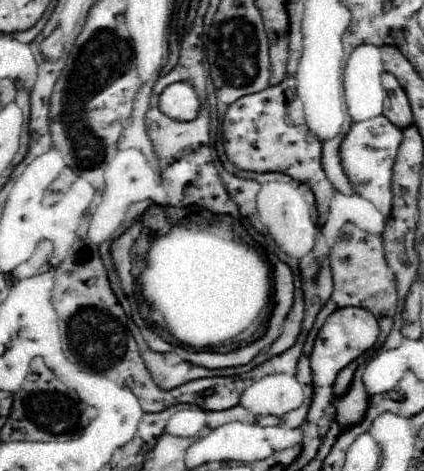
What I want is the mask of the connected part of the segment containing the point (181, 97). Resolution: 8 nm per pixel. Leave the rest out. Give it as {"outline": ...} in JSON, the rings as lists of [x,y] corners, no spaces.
{"outline":[[[171,83],[159,95],[159,109],[179,121],[191,121],[199,113],[199,97],[189,83]]]}

